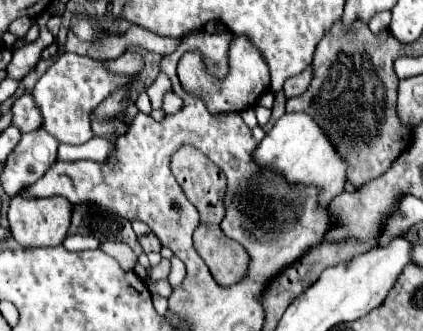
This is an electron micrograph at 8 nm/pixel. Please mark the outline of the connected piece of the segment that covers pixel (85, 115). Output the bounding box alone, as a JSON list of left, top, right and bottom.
[33,53,131,143]

